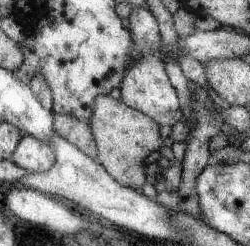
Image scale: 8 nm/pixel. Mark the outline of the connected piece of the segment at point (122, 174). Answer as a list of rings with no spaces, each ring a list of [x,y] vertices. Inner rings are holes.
[[[110,95],[98,97],[90,126],[97,144],[97,161],[122,185],[137,188],[146,182],[146,158],[162,146],[159,124],[150,115]]]

